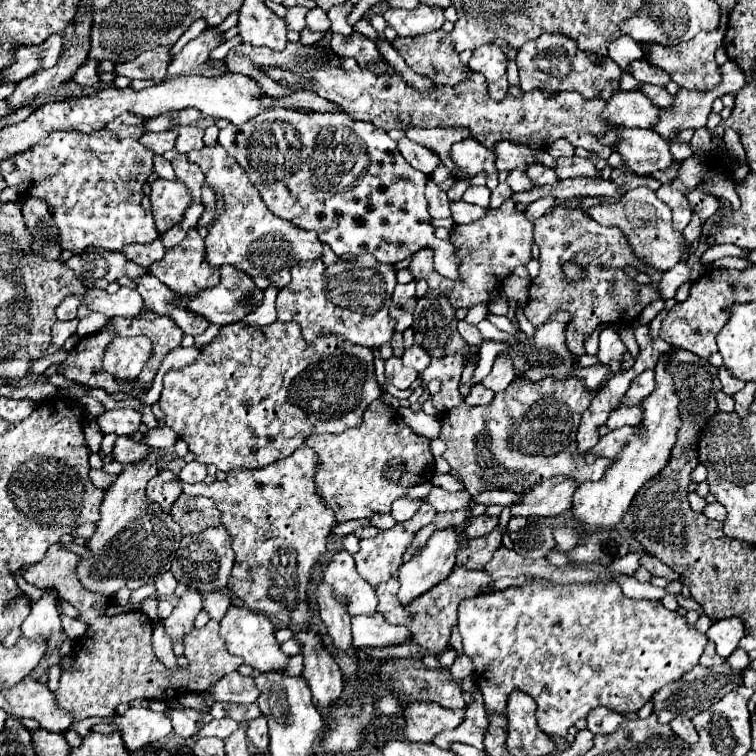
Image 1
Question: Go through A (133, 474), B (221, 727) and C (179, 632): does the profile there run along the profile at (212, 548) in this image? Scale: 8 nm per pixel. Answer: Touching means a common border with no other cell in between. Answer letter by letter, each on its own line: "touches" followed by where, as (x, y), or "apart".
A: touches (175, 554)
B: apart
C: touches (197, 591)

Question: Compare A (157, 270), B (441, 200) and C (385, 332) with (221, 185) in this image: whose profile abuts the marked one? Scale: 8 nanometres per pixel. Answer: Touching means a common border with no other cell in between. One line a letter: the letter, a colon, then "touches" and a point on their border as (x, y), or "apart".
A: touches (206, 258)
B: apart
C: touches (300, 262)

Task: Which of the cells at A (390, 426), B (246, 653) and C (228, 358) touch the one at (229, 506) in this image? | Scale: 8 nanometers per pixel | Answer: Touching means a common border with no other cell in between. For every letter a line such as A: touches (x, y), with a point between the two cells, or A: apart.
A: touches (315, 485)
B: touches (261, 612)
C: touches (268, 464)

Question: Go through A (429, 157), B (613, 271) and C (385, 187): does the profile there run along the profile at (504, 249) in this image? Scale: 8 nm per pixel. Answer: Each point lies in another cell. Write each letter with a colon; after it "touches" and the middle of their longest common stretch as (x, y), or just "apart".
A: apart
B: touches (532, 232)
C: touches (421, 248)

